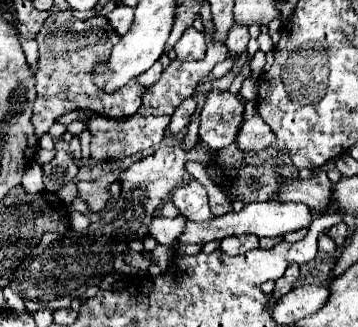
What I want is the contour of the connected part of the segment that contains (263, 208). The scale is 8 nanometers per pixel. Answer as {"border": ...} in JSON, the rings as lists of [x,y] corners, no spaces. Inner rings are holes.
{"border":[[[250,202],[240,212],[228,212],[224,216],[212,218],[210,222],[188,222],[186,230],[182,230],[182,238],[178,238],[178,246],[184,244],[206,244],[210,240],[222,240],[226,236],[238,236],[238,234],[256,234],[258,238],[268,236],[284,236],[286,232],[308,228],[312,222],[312,210],[302,202]]]}

